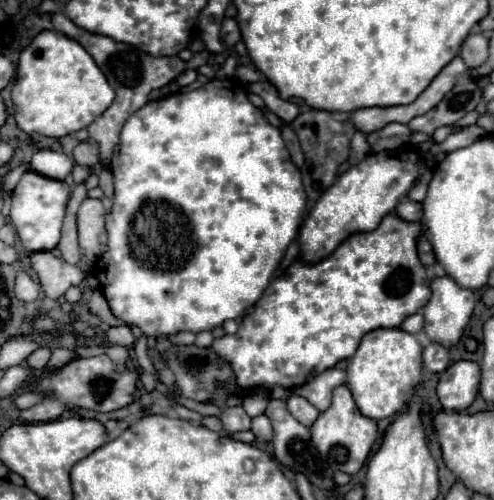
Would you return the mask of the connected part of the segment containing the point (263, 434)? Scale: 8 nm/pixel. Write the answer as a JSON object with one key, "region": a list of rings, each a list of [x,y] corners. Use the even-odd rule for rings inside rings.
{"region":[[[258,415],[258,417],[252,419],[252,433],[256,435],[258,443],[264,443],[264,441],[272,439],[272,425],[270,425],[266,415]]]}

